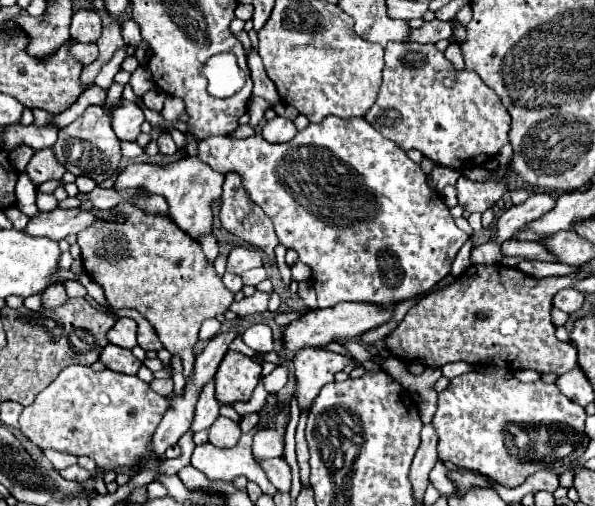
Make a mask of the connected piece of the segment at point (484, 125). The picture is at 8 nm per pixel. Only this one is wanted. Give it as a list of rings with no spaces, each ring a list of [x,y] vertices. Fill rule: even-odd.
[[[388,43],[384,53],[384,79],[378,91],[378,99],[368,111],[368,123],[380,131],[386,139],[394,141],[404,151],[418,149],[424,157],[438,165],[446,165],[458,171],[484,165],[496,157],[496,153],[508,143],[510,113],[502,105],[500,97],[480,79],[478,73],[462,69],[458,71],[436,45],[420,43]]]

